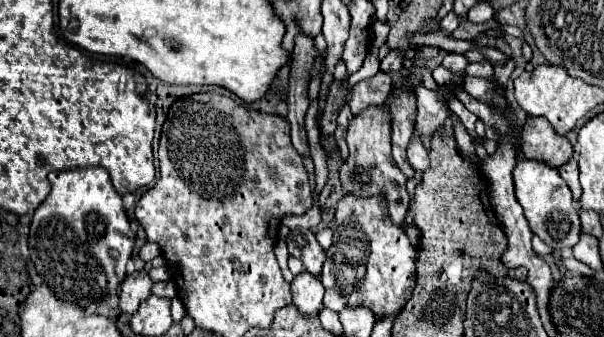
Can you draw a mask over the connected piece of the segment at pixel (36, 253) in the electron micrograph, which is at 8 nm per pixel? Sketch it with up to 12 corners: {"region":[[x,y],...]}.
{"region":[[101,167],[49,175],[29,257],[87,309],[117,291],[133,253]]}

